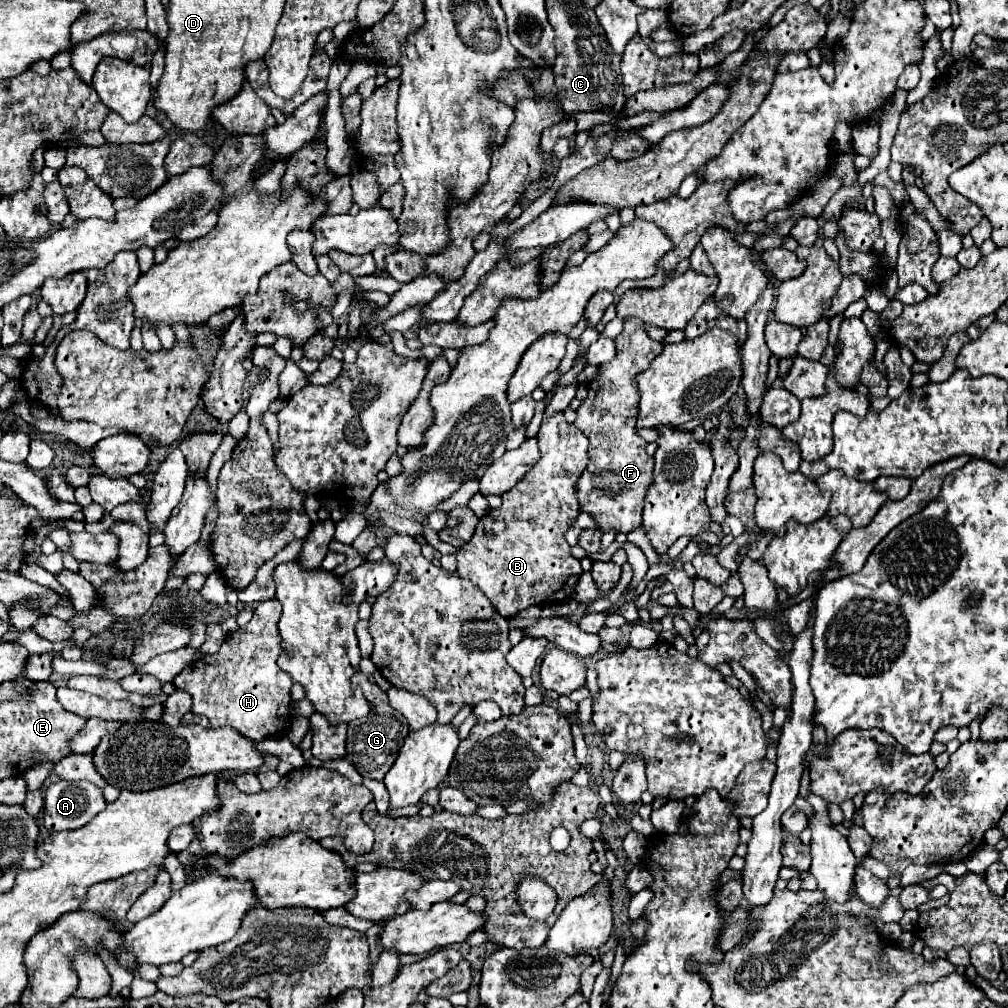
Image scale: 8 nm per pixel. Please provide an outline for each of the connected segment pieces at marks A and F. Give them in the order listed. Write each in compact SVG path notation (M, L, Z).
M59 780L45 790L43 826L49 832L75 830L85 826L105 806L103 792L95 784L87 780Z
M637 318L625 322L623 332L615 338L617 354L613 360L599 366L599 374L585 384L587 398L581 400L575 426L589 438L589 464L579 476L577 498L581 512L595 518L597 528L585 528L577 544L587 552L599 552L601 534L615 530L629 534L641 526L643 500L653 484L653 458L645 452L647 442L637 434L635 410L639 394L635 390L635 374L643 372L649 362L661 354L663 344L649 338L645 324Z

